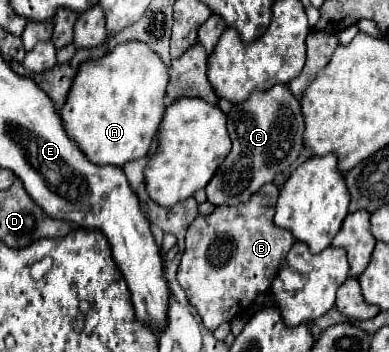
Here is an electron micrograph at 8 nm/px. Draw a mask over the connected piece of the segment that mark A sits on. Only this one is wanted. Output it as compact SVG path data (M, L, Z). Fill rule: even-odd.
M140 41L116 45L100 59L84 61L68 91L64 107L58 111L68 137L96 165L122 167L128 161L148 155L152 137L164 117L164 95L168 69Z

